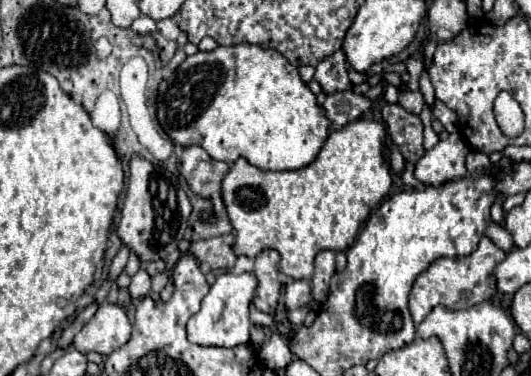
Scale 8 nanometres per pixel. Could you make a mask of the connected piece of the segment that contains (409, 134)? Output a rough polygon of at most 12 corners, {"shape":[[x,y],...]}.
{"shape":[[384,104],[382,118],[406,162],[424,156],[422,120],[400,104]]}

